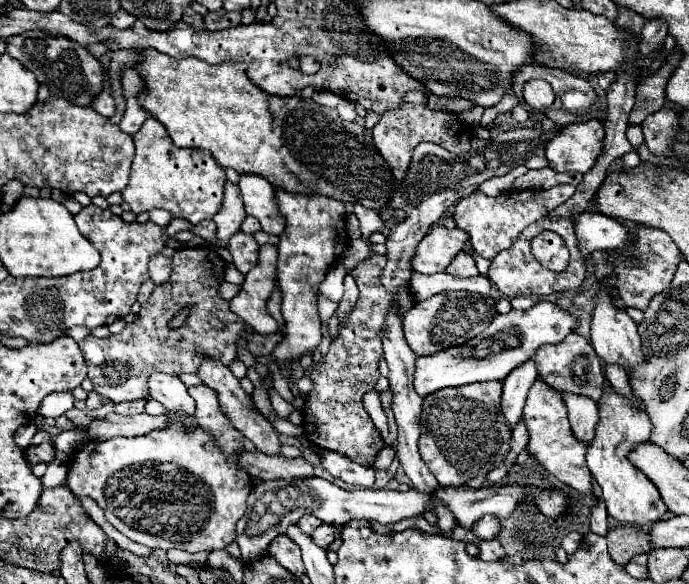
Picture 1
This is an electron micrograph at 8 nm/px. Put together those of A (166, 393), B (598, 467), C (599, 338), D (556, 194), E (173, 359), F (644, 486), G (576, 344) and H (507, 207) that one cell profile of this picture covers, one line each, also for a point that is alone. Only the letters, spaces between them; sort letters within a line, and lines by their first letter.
A
B F
C
D H
E
G

